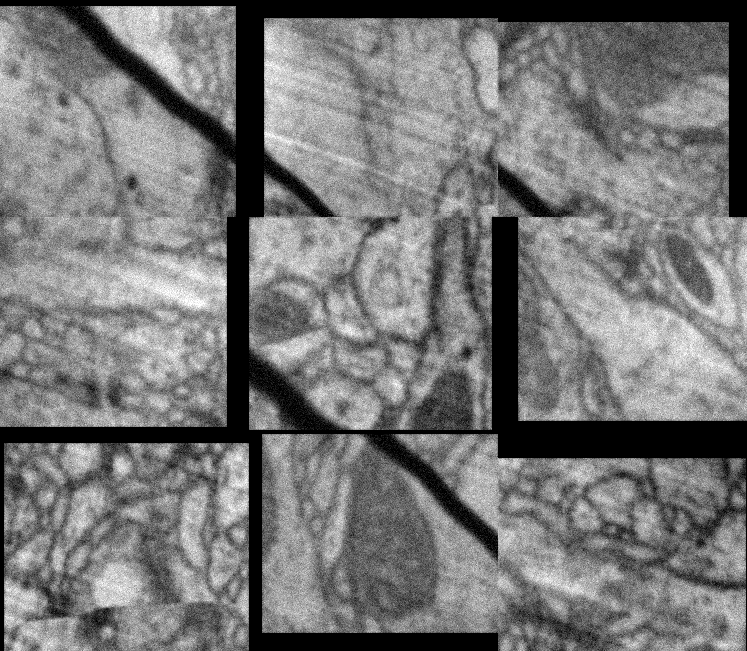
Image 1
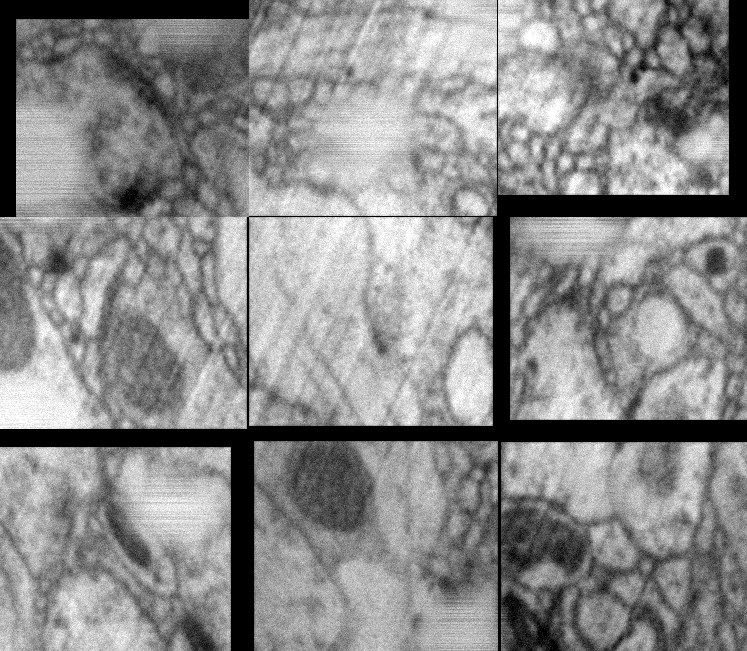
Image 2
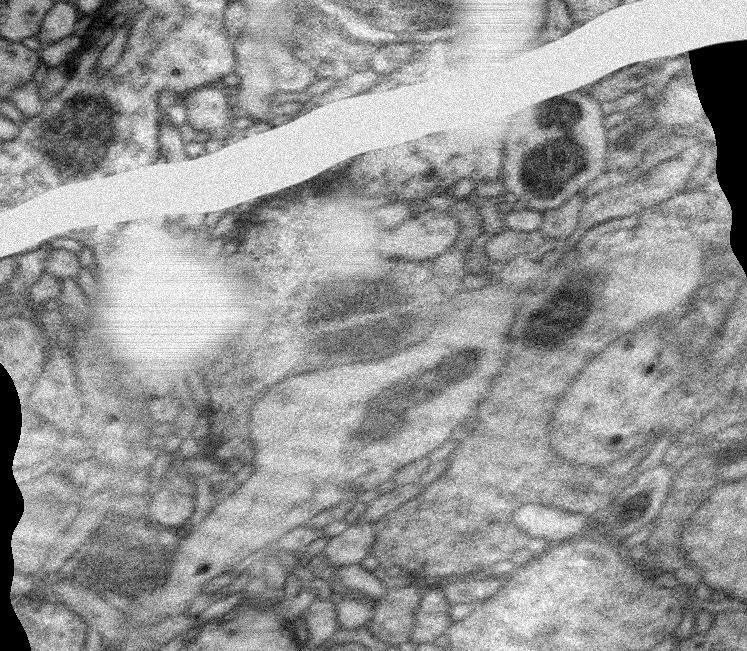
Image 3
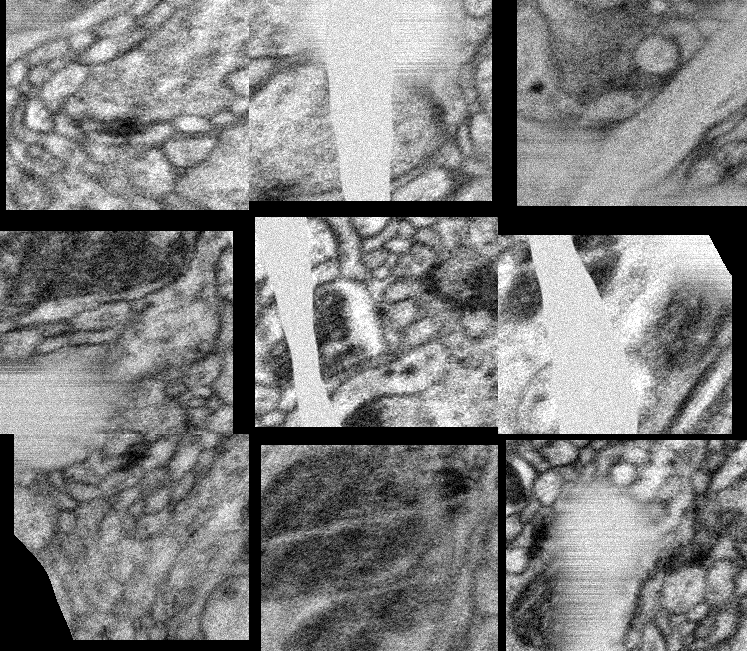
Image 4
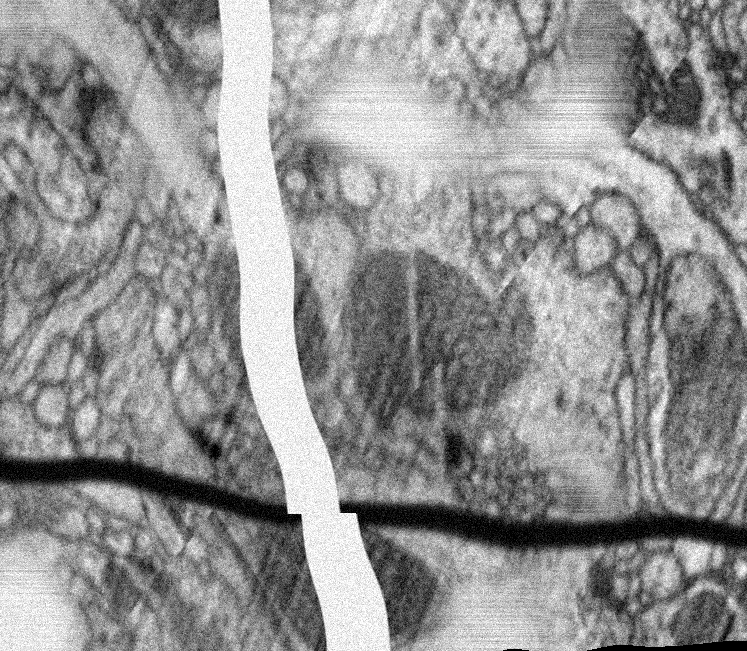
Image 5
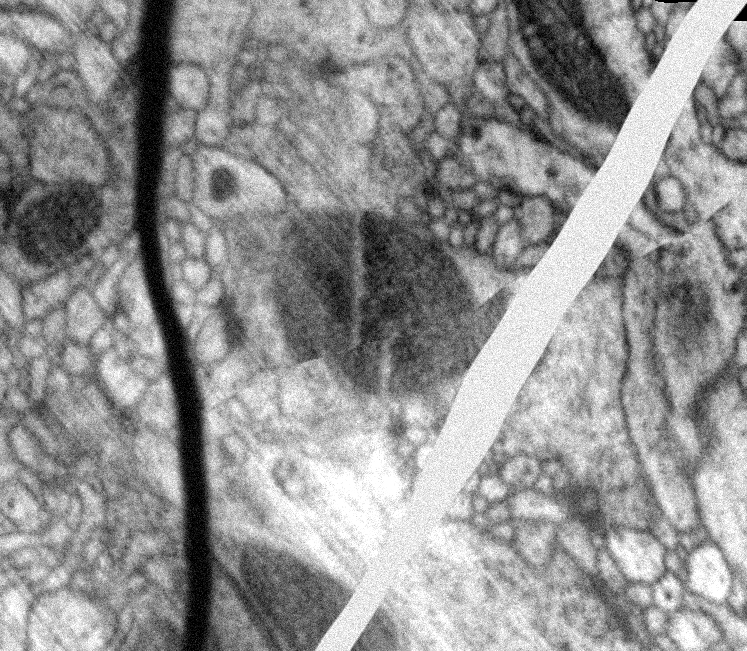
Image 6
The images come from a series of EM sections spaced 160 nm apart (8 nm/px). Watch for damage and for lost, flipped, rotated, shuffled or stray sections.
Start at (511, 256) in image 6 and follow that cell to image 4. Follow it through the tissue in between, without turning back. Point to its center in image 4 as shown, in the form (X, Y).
(721, 574)

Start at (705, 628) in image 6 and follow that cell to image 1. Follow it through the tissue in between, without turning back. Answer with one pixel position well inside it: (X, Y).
(337, 415)

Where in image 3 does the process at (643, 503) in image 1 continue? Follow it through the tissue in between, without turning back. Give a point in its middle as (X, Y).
(58, 22)

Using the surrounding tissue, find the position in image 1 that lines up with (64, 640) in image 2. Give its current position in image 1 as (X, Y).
(627, 386)

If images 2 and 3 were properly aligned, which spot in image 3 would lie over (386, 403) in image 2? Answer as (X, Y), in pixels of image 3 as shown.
(460, 308)

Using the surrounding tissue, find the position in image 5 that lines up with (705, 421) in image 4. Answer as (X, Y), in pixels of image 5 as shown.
(214, 573)

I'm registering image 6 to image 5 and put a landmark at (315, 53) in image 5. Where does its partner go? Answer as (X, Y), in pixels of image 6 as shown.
(232, 36)

